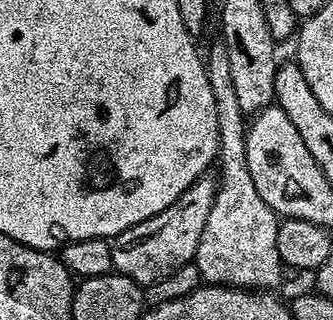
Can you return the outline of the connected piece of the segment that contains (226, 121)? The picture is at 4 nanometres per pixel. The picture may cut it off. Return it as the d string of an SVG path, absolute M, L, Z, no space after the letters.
M218 34L206 51L205 67L214 95L215 112L218 115L219 149L218 184L214 205L198 241L198 251L193 259L200 278L209 286L240 287L244 290L277 290L284 279L284 266L278 257L277 225L279 216L258 194L246 165L245 139L246 116L239 108L234 83L230 74L224 38Z

